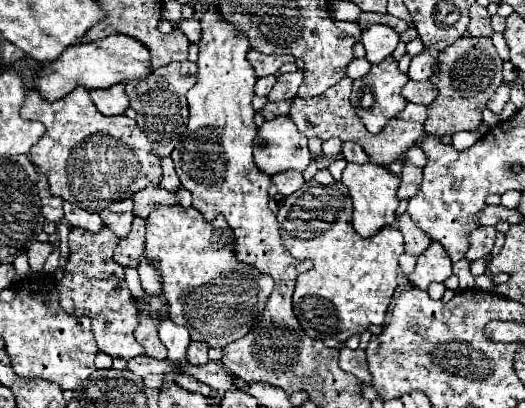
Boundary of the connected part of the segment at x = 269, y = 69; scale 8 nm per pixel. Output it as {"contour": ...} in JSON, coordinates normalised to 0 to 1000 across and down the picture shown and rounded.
{"contour":[[[476,120],[472,150],[488,169],[488,184],[499,189],[499,184],[522,184],[545,154],[564,154],[564,140],[560,135],[499,135]]]}

